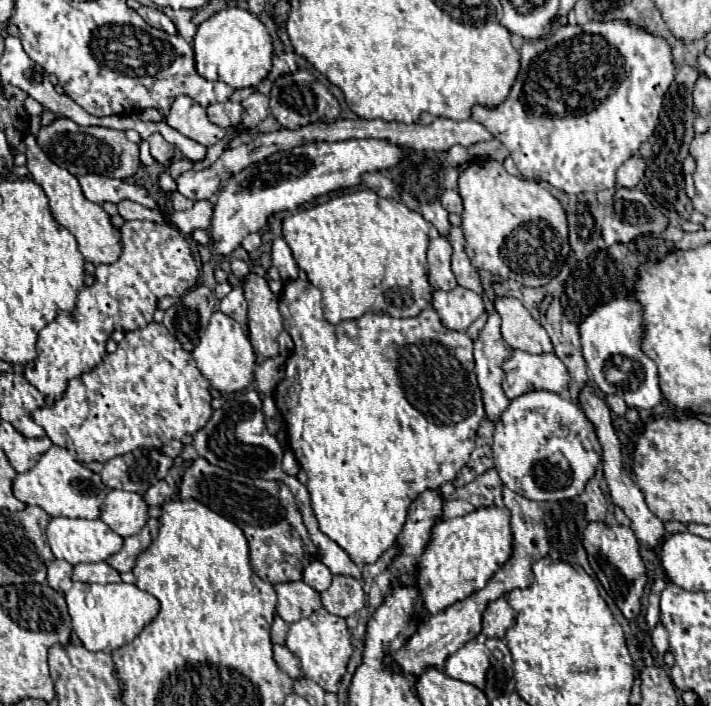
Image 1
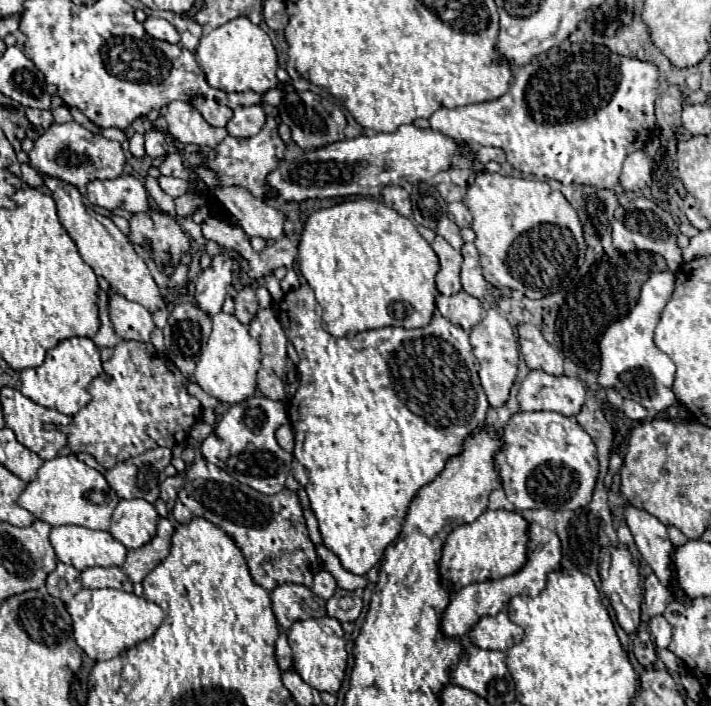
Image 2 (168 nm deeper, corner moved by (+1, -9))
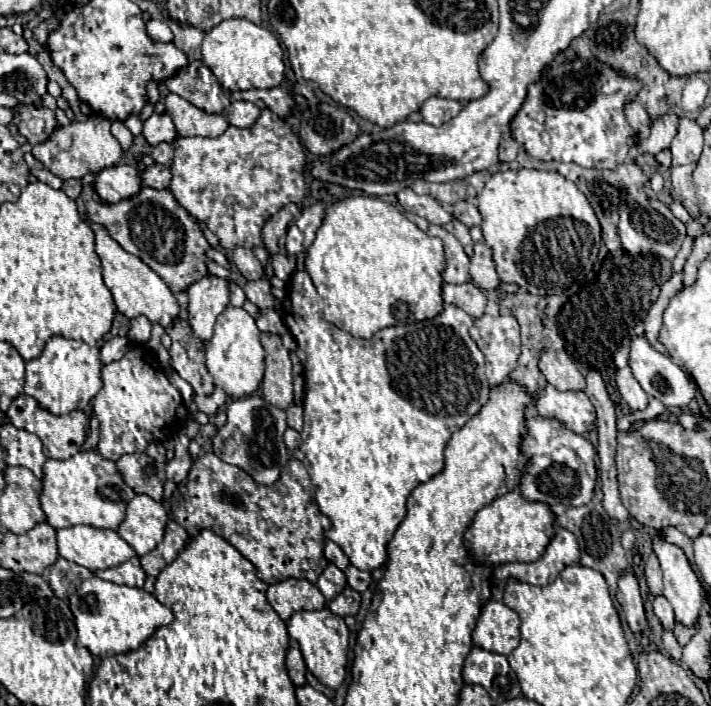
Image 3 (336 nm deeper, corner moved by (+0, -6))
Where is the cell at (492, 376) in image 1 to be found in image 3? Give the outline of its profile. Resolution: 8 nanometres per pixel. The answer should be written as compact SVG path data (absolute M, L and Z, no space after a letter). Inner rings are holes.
M480 316L470 328L470 336L486 356L486 378L490 386L508 380L520 356L520 330L514 316Z

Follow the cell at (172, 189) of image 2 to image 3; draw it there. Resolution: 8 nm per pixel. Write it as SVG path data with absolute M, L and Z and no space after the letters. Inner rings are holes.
M152 164L146 166L140 174L142 178L142 186L150 186L150 188L168 188L170 186L170 168L160 166L160 164Z

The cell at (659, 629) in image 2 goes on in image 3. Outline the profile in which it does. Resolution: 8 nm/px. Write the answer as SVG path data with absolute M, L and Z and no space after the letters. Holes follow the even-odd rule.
M654 596L652 606L654 606L654 612L656 612L656 616L660 618L660 622L662 622L664 628L672 628L672 626L676 624L676 622L674 622L672 606L670 606L670 602L668 602L664 596Z

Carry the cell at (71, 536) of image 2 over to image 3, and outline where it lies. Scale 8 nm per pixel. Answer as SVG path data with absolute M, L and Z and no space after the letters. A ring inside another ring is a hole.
M72 526L58 530L58 554L90 572L114 568L128 562L136 552L114 530Z

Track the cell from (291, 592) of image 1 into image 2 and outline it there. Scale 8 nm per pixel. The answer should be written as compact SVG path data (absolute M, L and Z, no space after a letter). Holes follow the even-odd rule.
M285 583L271 591L273 613L283 629L289 629L295 621L317 619L325 615L325 601L305 585Z

